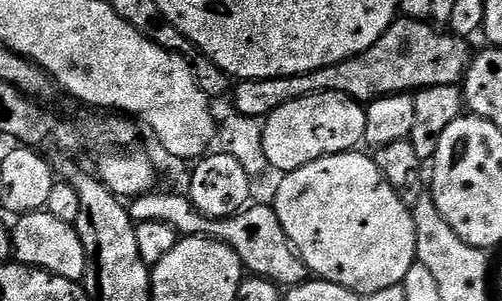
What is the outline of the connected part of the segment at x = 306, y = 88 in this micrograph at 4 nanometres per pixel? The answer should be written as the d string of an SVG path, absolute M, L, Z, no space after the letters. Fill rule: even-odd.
M401 16L393 21L389 29L380 36L378 43L374 43L374 47L366 47L366 51L362 51L350 59L342 59L333 65L315 69L313 73L303 73L293 77L271 77L270 79L250 79L249 81L237 80L234 85L234 93L236 89L235 112L247 117L266 119L278 107L282 107L299 97L308 97L311 93L344 93L347 97L353 97L356 101L367 103L377 101L379 97L385 97L386 95L419 91L435 85L460 85L463 82L465 73L468 72L469 42L465 38L457 37L451 31L439 33L435 28L439 29L435 24L428 21L415 21L412 17Z

